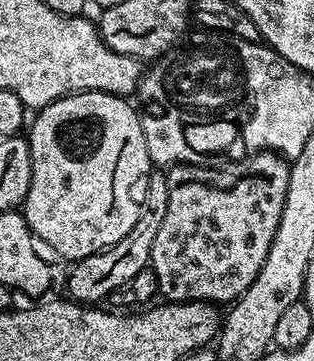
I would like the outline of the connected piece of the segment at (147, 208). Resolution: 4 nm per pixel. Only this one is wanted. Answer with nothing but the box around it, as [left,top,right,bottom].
[67,171,168,303]

